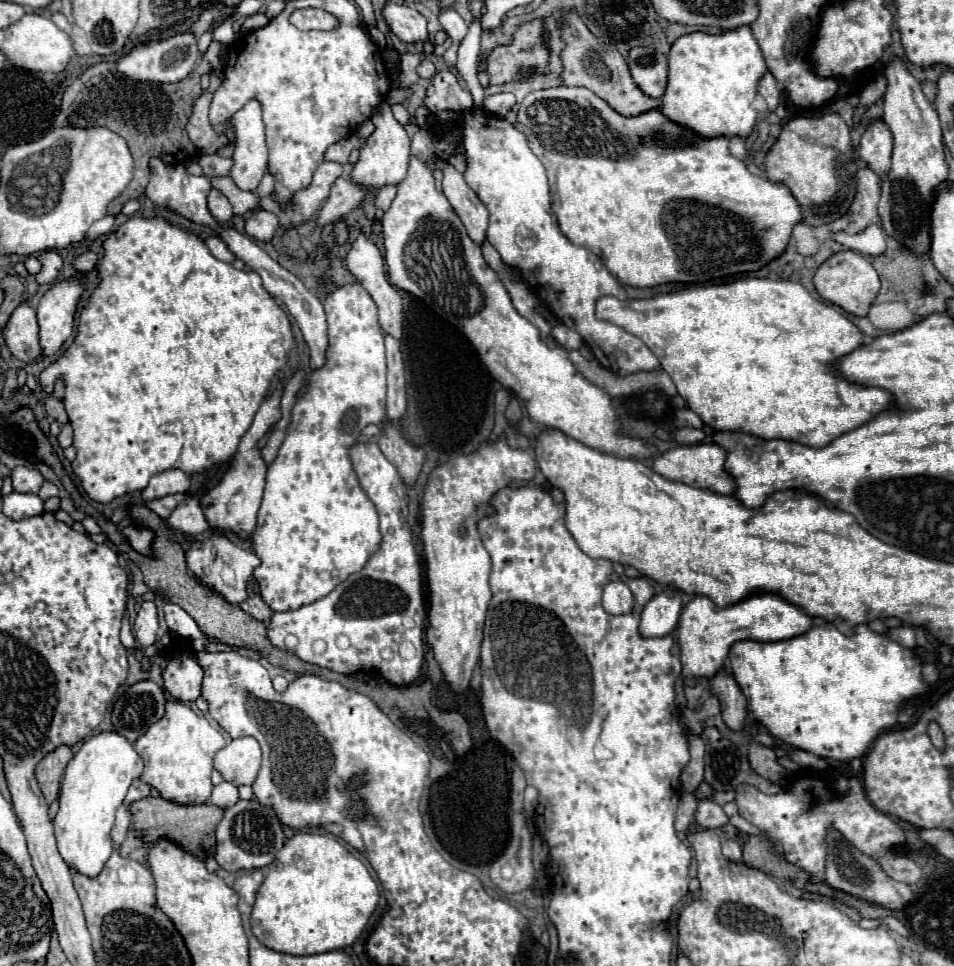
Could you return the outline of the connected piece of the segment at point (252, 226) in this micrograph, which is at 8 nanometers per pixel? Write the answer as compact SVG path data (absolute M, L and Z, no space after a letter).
M259 209L257 213L253 213L247 223L245 223L245 233L257 241L269 241L273 239L275 231L281 227L281 221L275 213Z

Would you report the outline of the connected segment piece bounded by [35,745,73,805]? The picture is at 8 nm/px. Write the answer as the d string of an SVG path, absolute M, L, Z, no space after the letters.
M67 745L57 747L53 753L49 753L39 765L37 765L37 781L39 787L47 799L47 803L51 805L53 801L57 801L59 797L59 787L61 787L61 777L63 771L67 767L67 763L73 759L73 751Z

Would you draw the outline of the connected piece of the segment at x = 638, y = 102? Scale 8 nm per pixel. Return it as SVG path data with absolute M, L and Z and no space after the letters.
M569 13L565 19L563 39L567 41L567 47L563 49L563 55L561 55L563 69L565 69L561 75L563 85L581 85L581 87L591 89L595 95L599 95L609 107L613 107L623 117L635 117L635 115L661 107L661 99L653 99L653 97L645 95L635 85L623 55L617 49L603 45L575 13Z

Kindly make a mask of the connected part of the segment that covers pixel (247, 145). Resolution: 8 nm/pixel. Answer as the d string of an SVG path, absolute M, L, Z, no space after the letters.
M253 99L233 115L235 151L231 179L239 189L255 191L267 171L265 125L261 119L261 105Z

